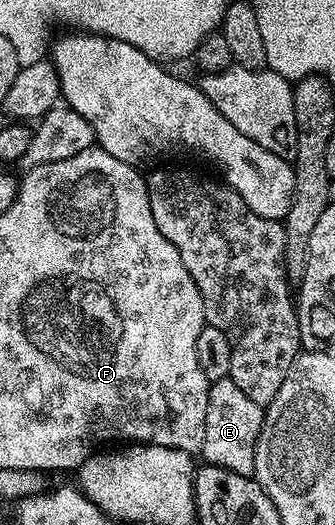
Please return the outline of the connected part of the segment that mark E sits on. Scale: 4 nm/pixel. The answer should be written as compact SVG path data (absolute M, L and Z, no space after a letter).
M229 378L212 383L207 396L207 424L203 432L200 457L211 466L227 468L236 474L252 475L255 468L255 444L259 440L265 410L246 396Z

